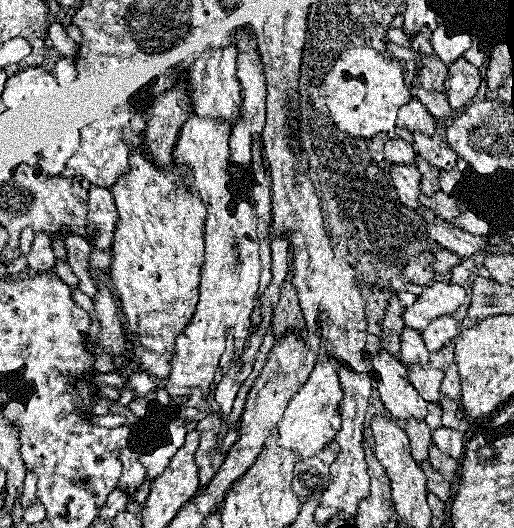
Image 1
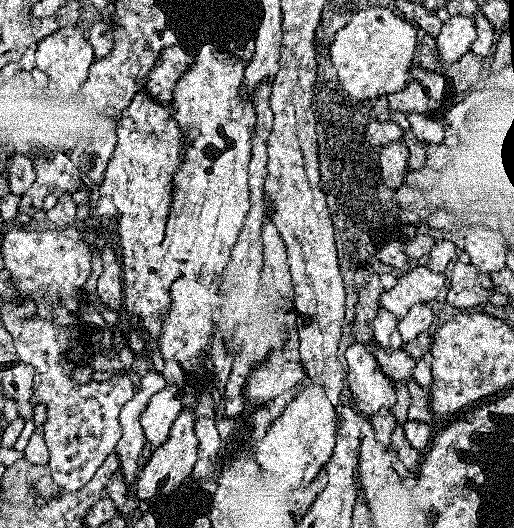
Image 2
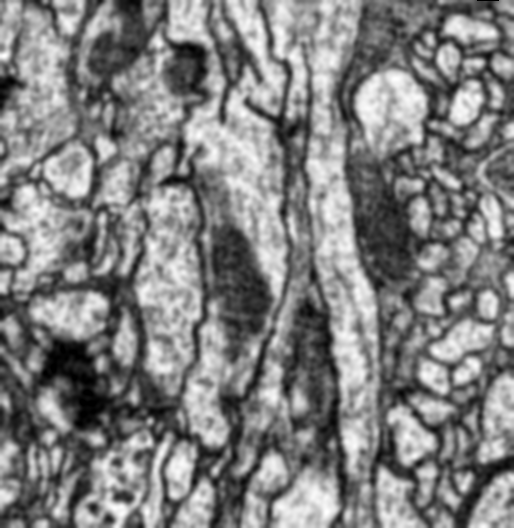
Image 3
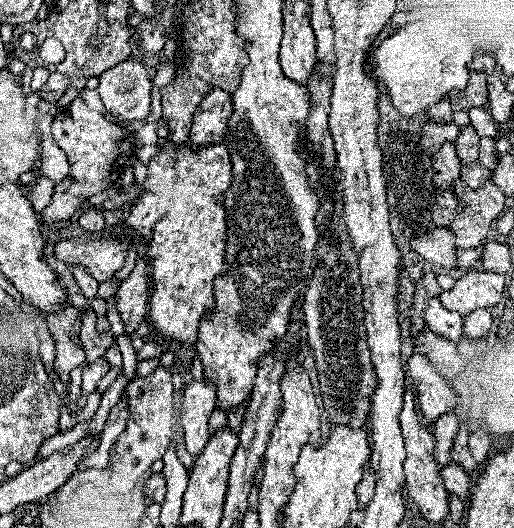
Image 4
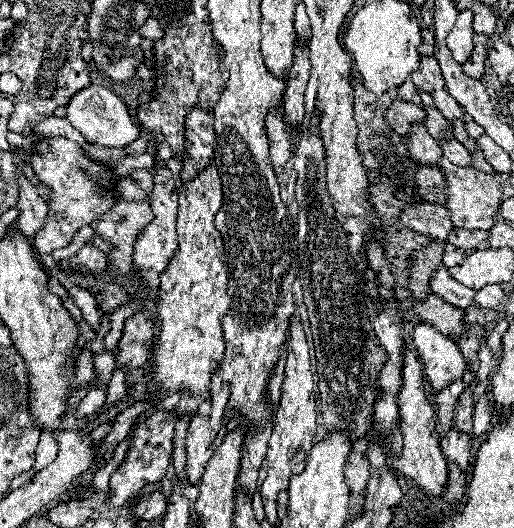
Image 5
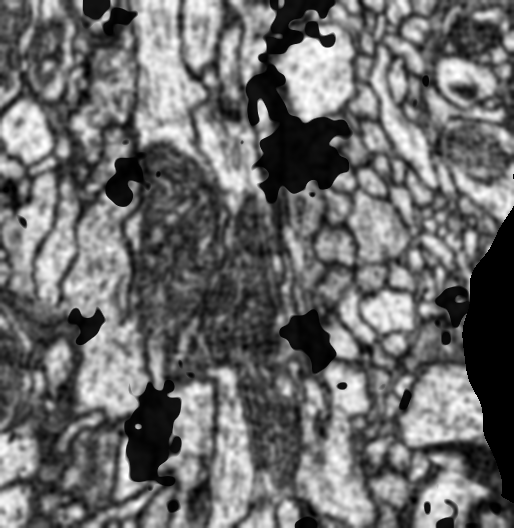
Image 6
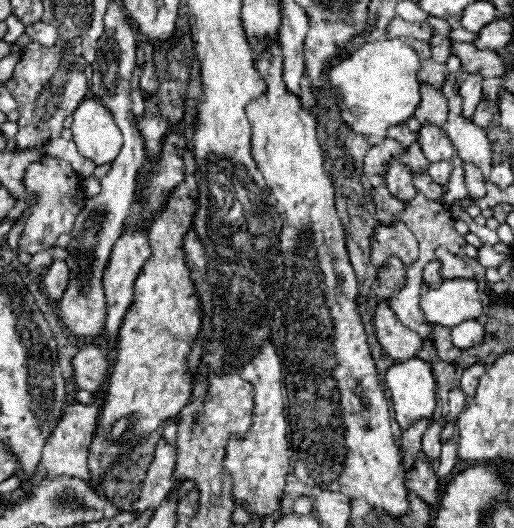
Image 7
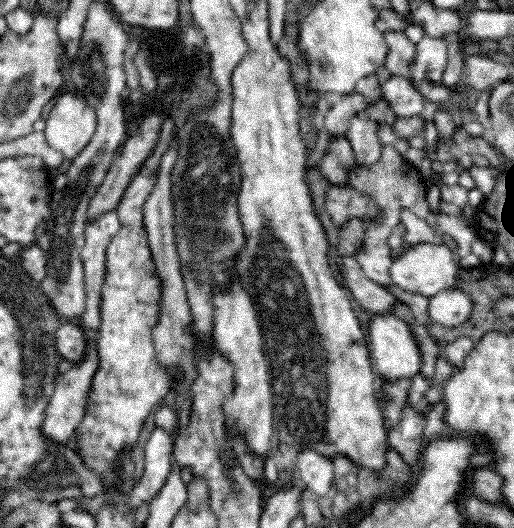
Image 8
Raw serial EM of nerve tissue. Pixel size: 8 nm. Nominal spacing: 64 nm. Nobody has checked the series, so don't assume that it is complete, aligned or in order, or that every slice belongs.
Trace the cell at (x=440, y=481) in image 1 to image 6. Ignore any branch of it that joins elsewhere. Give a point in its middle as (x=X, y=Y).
(x=389, y=486)

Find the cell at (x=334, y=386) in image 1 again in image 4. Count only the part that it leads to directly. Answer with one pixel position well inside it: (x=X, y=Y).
(x=326, y=496)

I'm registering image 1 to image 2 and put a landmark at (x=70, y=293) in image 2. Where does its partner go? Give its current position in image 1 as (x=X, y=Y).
(x=61, y=344)

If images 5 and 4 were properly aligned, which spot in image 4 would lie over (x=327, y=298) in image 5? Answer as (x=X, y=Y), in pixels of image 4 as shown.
(x=329, y=325)

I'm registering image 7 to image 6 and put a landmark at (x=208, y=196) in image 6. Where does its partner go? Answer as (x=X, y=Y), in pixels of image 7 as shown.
(x=261, y=206)

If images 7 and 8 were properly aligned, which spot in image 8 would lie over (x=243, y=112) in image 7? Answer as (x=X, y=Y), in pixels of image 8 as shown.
(x=232, y=78)

